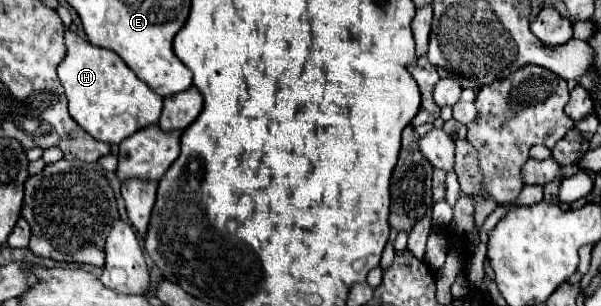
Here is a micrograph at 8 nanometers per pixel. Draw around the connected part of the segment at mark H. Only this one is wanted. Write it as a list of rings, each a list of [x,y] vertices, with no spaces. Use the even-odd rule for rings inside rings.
[[[65,33],[67,55],[57,67],[61,85],[69,101],[69,115],[95,139],[105,143],[121,143],[135,131],[153,125],[161,117],[163,97],[153,93],[135,73],[125,65],[125,61],[109,51],[91,45],[77,33]]]

